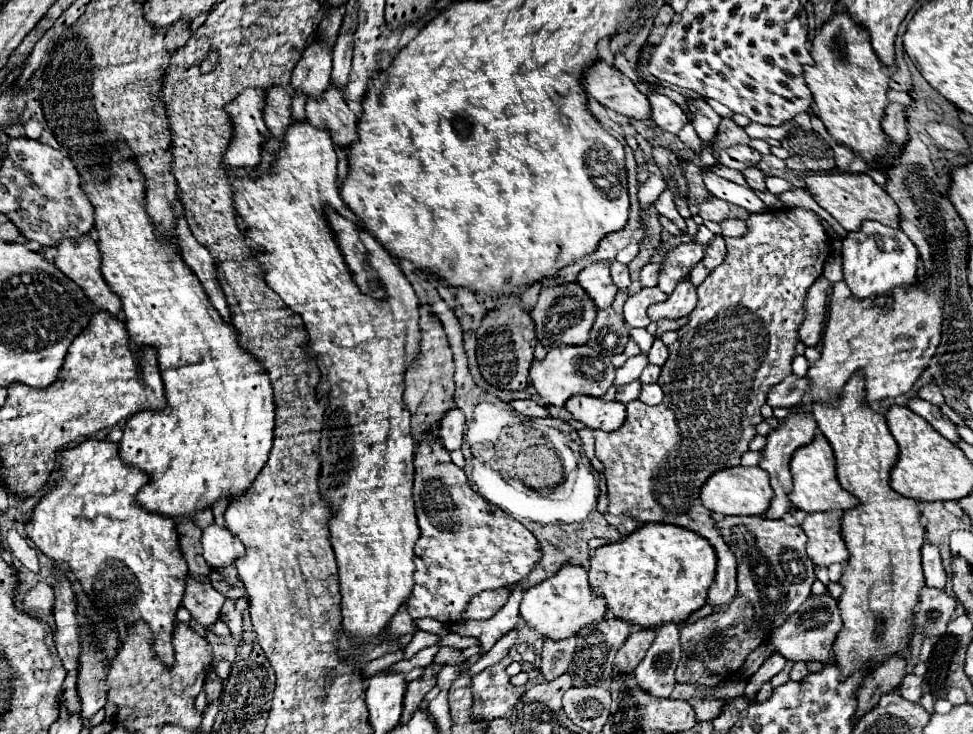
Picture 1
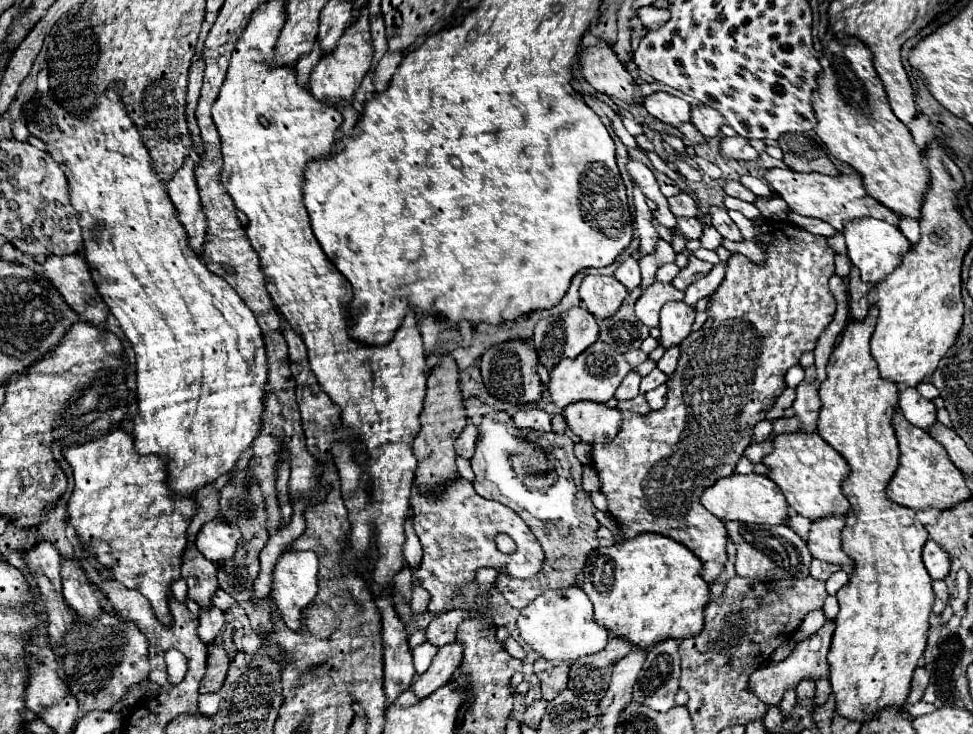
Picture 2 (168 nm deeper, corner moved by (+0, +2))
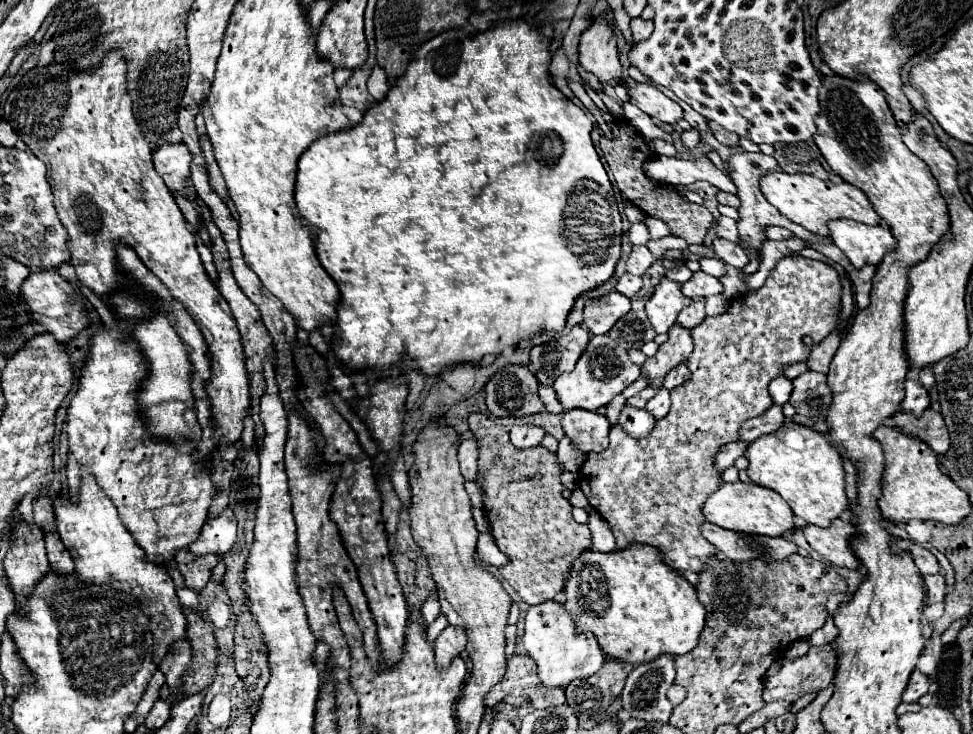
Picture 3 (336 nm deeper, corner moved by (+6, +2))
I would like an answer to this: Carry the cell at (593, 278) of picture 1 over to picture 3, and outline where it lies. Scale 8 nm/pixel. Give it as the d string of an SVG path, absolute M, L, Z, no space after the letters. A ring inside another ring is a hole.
M612 290L600 298L588 300L584 306L584 324L592 334L606 334L614 322L630 310L630 298Z

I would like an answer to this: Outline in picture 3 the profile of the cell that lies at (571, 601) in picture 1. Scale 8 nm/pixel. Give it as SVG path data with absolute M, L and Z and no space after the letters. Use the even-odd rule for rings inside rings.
M546 600L538 606L530 606L524 618L522 646L526 648L528 656L534 658L542 684L550 688L568 686L576 678L590 676L594 674L594 670L600 670L600 666L606 660L594 634L592 632L578 634L572 614L564 608L562 602L556 600Z

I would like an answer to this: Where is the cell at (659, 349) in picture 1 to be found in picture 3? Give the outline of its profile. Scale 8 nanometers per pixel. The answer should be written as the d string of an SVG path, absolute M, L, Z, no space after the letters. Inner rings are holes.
M678 364L676 368L672 368L670 370L670 374L666 374L664 376L664 386L670 390L670 388L676 388L676 386L680 386L684 380L688 380L688 368L684 366L684 364Z

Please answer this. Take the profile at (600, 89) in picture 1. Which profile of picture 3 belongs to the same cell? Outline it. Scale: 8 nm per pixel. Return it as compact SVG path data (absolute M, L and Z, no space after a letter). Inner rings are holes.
M596 18L592 26L582 32L578 62L586 72L594 74L600 82L620 80L622 66L618 60L614 26Z

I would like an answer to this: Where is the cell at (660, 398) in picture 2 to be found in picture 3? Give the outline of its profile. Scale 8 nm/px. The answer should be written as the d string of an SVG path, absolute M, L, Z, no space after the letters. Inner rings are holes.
M660 388L658 394L656 394L652 400L648 400L646 410L648 410L656 420L664 418L664 416L668 414L668 410L670 410L670 396L668 396L668 390L666 390L666 388Z

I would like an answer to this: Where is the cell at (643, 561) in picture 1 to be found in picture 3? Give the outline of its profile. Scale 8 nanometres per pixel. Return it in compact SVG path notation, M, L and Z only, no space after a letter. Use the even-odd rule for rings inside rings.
M630 544L628 548L614 552L582 552L572 564L564 592L568 596L564 606L568 606L570 614L576 618L578 630L590 630L598 638L602 652L616 660L640 664L650 662L650 658L656 658L656 654L664 652L680 656L698 644L698 636L704 630L706 610L696 596L696 588L664 562L660 550L648 544Z

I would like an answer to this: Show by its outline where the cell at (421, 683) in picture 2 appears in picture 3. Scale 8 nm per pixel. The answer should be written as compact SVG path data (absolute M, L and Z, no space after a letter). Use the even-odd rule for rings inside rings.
M448 624L440 632L440 636L436 638L436 644L434 644L436 668L438 670L446 670L452 664L452 660L464 650L464 646L466 646L466 634L464 634L464 630Z

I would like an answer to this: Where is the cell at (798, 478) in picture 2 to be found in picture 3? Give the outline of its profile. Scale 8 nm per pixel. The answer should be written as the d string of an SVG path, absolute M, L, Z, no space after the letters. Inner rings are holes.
M786 422L780 430L752 442L744 456L750 460L750 480L778 492L790 504L792 512L808 524L826 528L848 508L844 464L840 454L830 446L826 434Z

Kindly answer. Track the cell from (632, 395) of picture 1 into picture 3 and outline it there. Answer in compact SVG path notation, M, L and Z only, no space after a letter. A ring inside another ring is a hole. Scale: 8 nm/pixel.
M624 406L618 424L632 436L632 438L644 438L652 432L654 428L654 418L644 410L644 408L634 408L634 406Z

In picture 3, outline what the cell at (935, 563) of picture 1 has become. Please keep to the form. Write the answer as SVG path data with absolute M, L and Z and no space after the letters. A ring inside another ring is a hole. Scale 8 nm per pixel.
M896 540L894 542L894 548L896 550L910 550L912 552L912 558L914 558L914 562L918 566L918 570L924 576L926 574L938 574L940 572L940 564L938 564L936 556L930 550L926 550L924 546L920 546L920 544L912 542L912 540Z

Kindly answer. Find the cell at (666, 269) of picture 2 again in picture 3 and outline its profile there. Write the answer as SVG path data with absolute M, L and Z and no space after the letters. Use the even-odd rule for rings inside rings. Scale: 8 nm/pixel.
M684 264L684 266L678 266L678 268L672 268L672 270L666 272L666 278L674 280L674 282L678 282L678 284L684 284L690 276L692 276L692 272L688 270L686 264Z

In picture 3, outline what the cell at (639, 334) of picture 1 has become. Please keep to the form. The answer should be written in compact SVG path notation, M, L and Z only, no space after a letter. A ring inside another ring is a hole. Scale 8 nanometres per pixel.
M604 334L604 336L590 338L584 354L576 362L576 368L572 372L560 374L554 380L554 390L564 410L570 410L570 408L596 410L600 406L606 406L616 394L620 394L626 386L636 382L638 376L640 376L640 368L628 358L626 350L616 346L616 342L612 342L612 338Z

